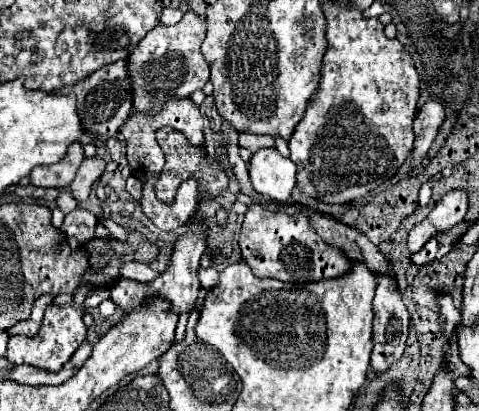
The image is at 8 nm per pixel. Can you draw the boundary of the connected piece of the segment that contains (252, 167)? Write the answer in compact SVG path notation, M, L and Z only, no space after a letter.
M259 149L257 153L253 153L251 161L249 161L249 177L251 177L251 183L253 187L269 197L269 199L275 199L279 203L285 203L289 197L291 197L291 189L295 187L295 169L297 165L293 165L293 161L289 157L281 157L281 153L277 149Z

